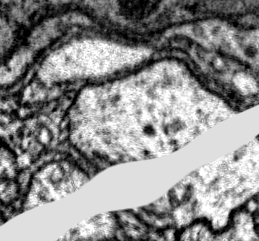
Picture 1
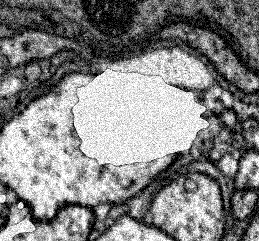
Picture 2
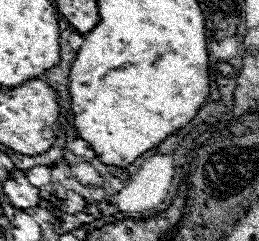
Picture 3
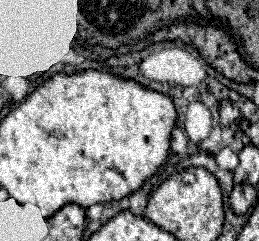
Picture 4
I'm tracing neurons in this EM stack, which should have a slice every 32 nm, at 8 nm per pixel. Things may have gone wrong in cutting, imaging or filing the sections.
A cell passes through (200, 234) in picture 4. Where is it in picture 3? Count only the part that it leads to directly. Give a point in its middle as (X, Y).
(16, 118)

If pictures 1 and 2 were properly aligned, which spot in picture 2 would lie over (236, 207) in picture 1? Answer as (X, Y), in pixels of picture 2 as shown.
(28, 198)

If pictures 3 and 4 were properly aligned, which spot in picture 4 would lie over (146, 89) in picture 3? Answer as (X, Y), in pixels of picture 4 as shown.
(94, 126)

